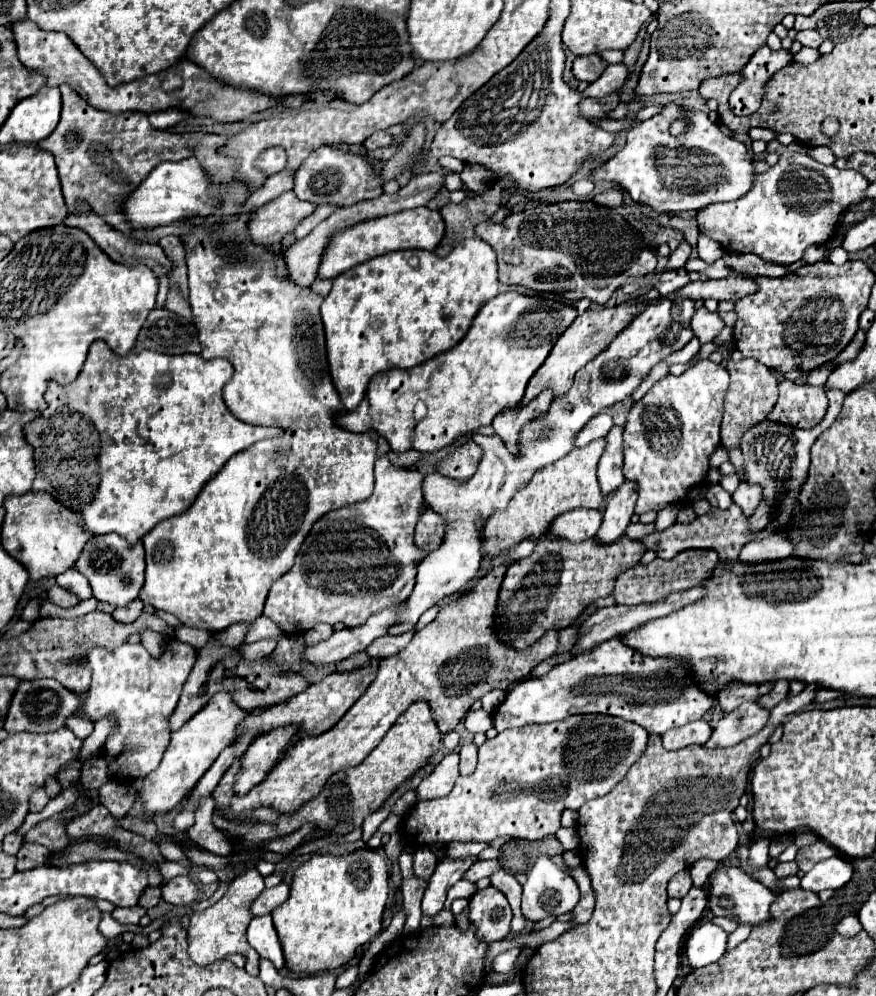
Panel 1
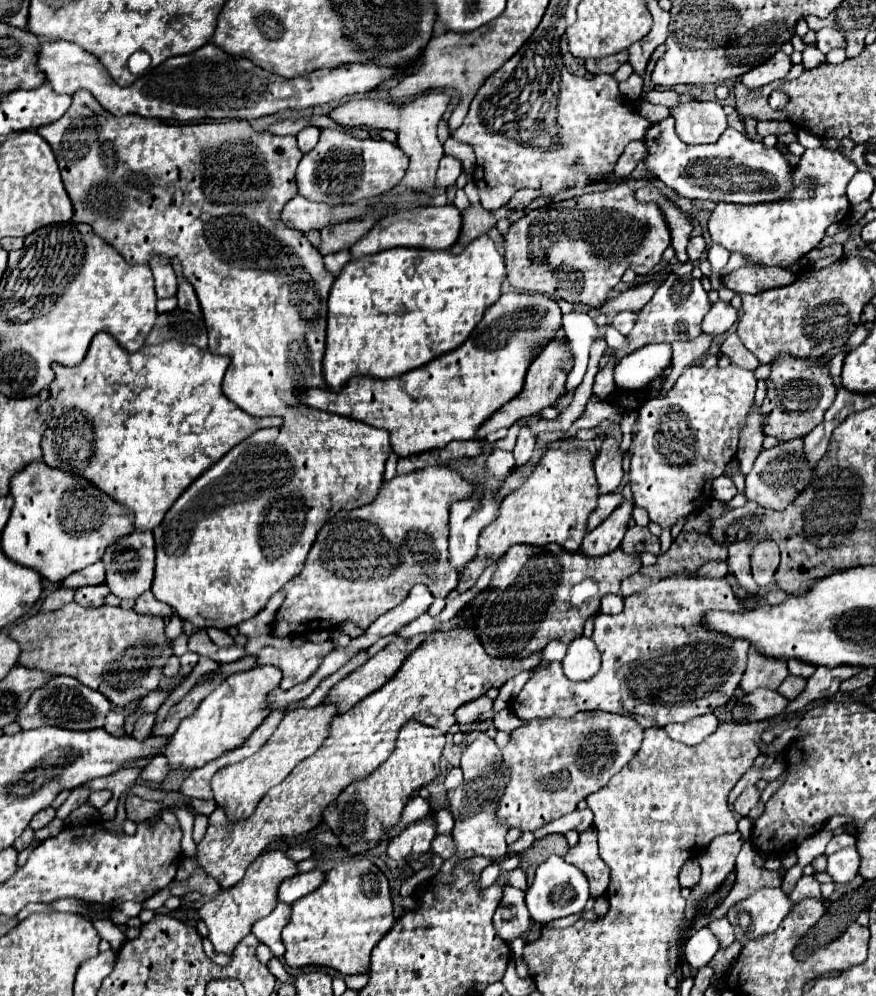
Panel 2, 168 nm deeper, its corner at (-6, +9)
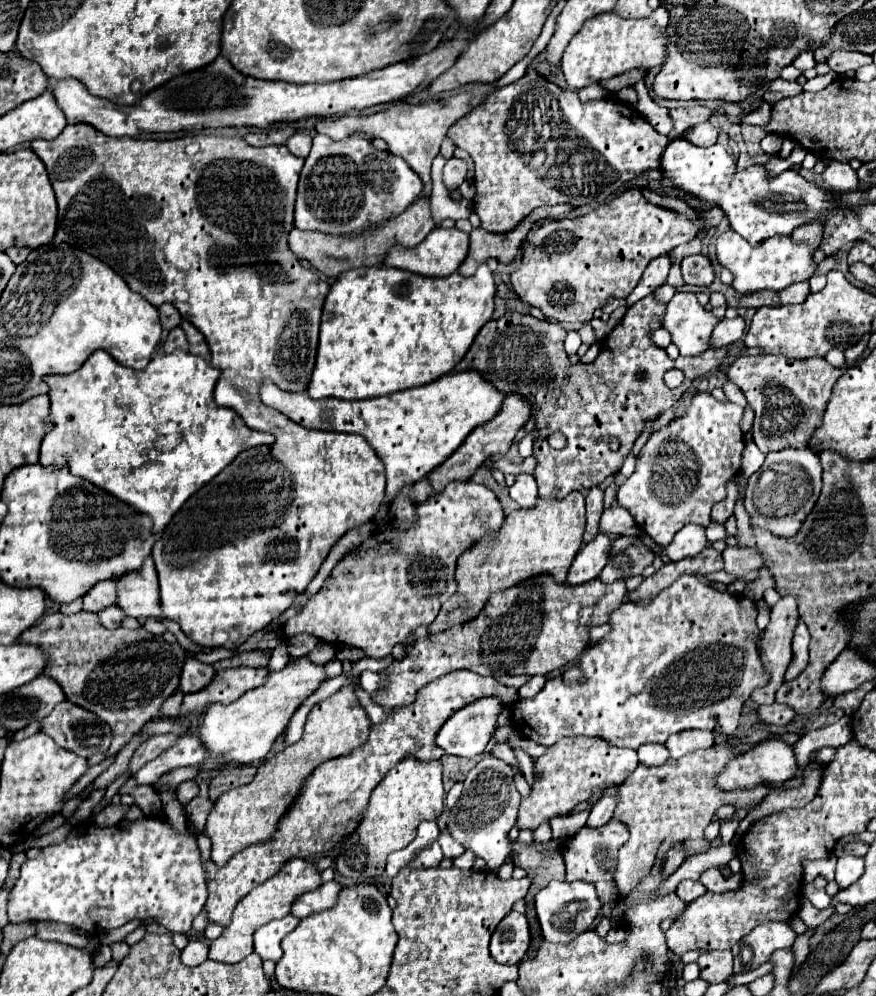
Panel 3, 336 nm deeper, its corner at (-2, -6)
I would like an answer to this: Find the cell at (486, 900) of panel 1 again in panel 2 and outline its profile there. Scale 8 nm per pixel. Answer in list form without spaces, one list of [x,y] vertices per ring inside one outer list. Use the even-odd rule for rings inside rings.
[[[505,885],[503,889],[503,899],[499,903],[499,907],[495,909],[493,915],[493,925],[497,935],[503,941],[511,941],[517,935],[523,935],[529,925],[531,925],[531,917],[525,905],[525,893]]]

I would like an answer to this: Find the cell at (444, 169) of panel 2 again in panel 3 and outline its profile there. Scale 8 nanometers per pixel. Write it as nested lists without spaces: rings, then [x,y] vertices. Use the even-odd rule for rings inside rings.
[[[451,158],[445,162],[445,168],[443,168],[443,182],[449,190],[453,188],[459,188],[463,184],[467,176],[467,162],[465,160],[457,160],[457,158]]]

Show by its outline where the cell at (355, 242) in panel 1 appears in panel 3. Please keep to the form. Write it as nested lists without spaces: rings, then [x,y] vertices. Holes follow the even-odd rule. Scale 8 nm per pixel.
[[[435,228],[419,246],[415,248],[391,248],[389,256],[385,258],[385,266],[395,266],[401,270],[409,270],[423,276],[449,276],[457,272],[459,264],[465,260],[469,248],[469,234],[457,230],[457,228]]]

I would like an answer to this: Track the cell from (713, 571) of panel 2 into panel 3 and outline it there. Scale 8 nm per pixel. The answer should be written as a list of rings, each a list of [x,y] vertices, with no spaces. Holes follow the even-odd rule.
[[[727,546],[723,550],[723,560],[725,560],[725,572],[743,576],[749,570],[759,570],[763,568],[763,556],[755,552],[755,548],[731,548]]]

